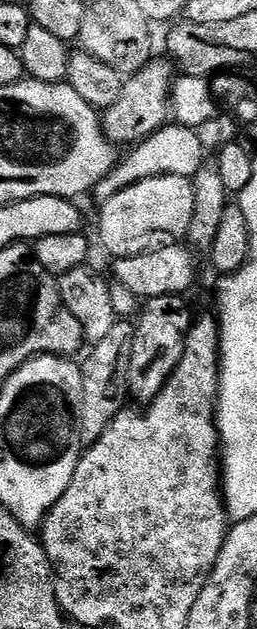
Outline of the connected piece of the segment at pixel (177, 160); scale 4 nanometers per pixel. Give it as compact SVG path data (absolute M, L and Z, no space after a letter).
M168 123L150 137L141 141L123 160L115 164L114 169L94 188L95 195L106 200L118 194L124 187L134 186L146 178L160 177L164 174L176 174L193 178L206 163L206 152L200 144L197 130L186 128L177 123Z

